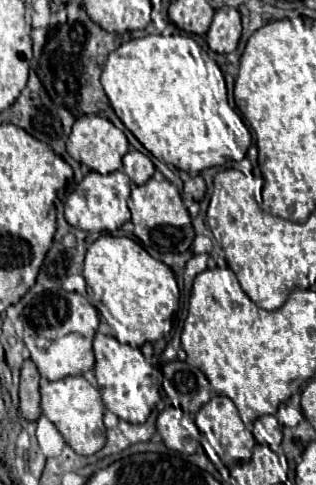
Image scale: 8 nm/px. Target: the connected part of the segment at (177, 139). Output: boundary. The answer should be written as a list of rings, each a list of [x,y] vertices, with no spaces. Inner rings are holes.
[[[181,33],[169,35],[169,37],[165,37],[165,35],[147,35],[147,37],[143,37],[143,39],[131,39],[131,41],[127,41],[127,43],[119,45],[119,49],[115,49],[115,51],[107,57],[105,69],[103,69],[103,73],[101,73],[101,85],[103,85],[109,101],[111,101],[111,107],[115,109],[117,117],[119,117],[119,119],[123,121],[123,125],[139,139],[139,143],[141,143],[153,157],[157,157],[157,159],[163,161],[163,163],[169,163],[169,165],[177,167],[179,171],[185,171],[185,173],[189,173],[189,175],[199,175],[199,173],[201,173],[203,169],[207,169],[207,167],[219,167],[219,165],[225,165],[227,161],[241,161],[243,157],[246,157],[246,154],[250,159],[257,158],[256,155],[258,155],[258,153],[256,153],[256,151],[255,153],[251,153],[251,157],[247,153],[249,145],[251,145],[251,133],[249,133],[249,129],[243,125],[243,121],[241,121],[238,112],[229,105],[226,82],[220,67],[208,56],[202,47],[197,45],[197,41],[191,39],[189,35],[181,35]]]

